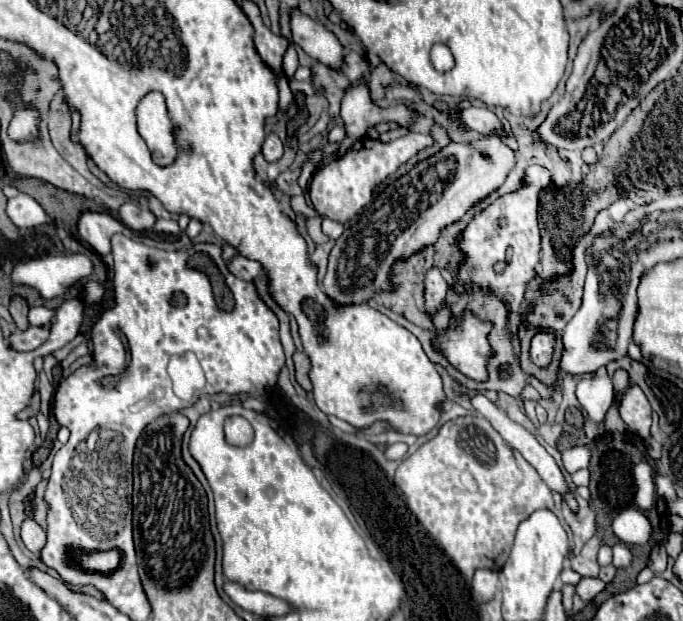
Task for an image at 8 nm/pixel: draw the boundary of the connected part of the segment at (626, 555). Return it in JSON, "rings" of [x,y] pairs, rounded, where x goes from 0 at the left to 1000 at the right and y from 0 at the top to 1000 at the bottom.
{"rings":[[[912,876],[898,879],[898,911],[900,915],[915,915],[924,908],[924,889]]]}

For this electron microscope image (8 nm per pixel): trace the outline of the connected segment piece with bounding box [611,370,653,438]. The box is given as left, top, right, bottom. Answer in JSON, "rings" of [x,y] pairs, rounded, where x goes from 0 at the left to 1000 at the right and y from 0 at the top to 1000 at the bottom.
{"rings":[[[903,596],[898,602],[898,622],[909,634],[906,641],[906,667],[921,686],[924,696],[936,699],[939,705],[950,705],[953,686],[953,654],[944,644],[944,634],[933,622],[921,622],[921,605],[915,596]]]}

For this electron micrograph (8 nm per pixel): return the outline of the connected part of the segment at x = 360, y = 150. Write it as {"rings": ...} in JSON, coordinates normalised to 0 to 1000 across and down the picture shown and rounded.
{"rings":[[[596,216],[590,222],[581,222],[575,229],[558,229],[543,222],[523,225],[499,254],[485,258],[482,264],[473,264],[464,271],[464,277],[455,287],[452,312],[458,335],[485,354],[493,357],[511,357],[523,348],[526,338],[531,338],[546,322],[546,303],[558,293],[564,293],[570,283],[575,283],[587,264],[593,264],[602,251],[608,251],[613,242],[628,235],[634,222],[628,216]]]}

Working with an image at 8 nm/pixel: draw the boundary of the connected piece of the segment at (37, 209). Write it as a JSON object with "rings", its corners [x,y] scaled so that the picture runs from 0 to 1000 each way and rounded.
{"rings":[[[34,309],[10,325],[10,341],[19,361],[25,361],[28,367],[51,367],[66,361],[69,354],[69,345],[60,329],[54,329],[42,312]]]}

